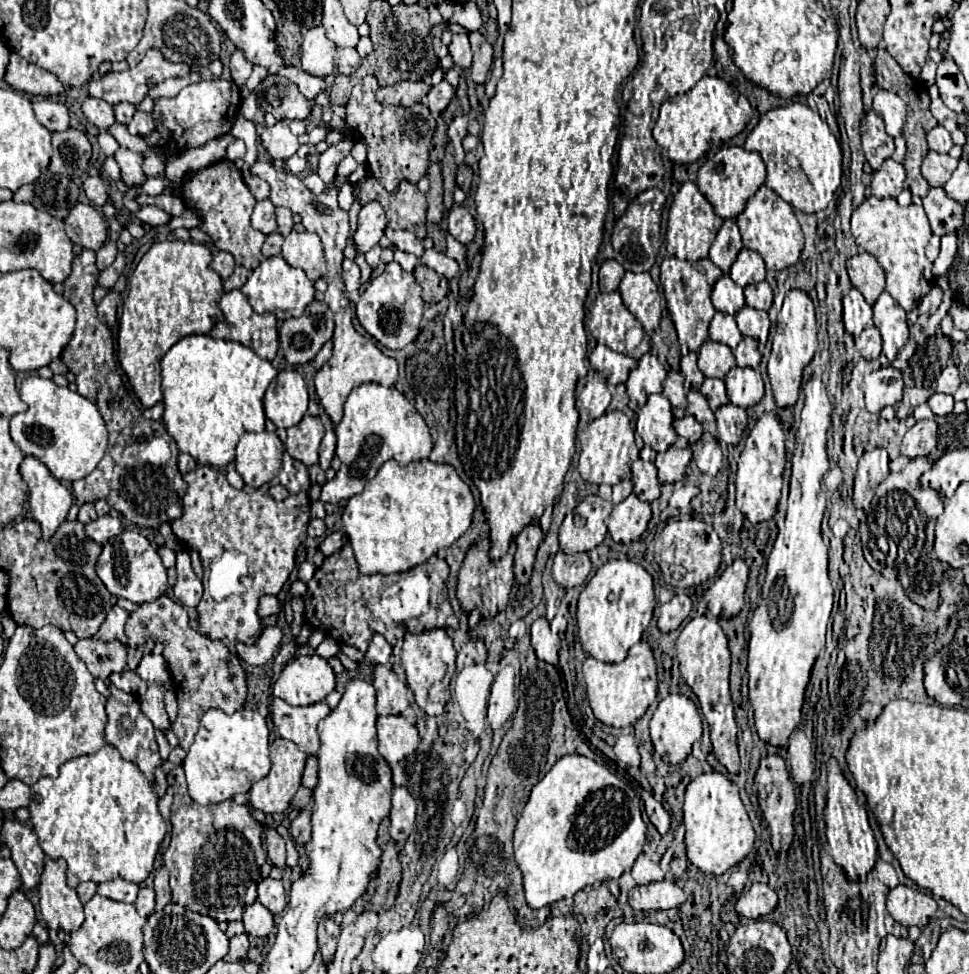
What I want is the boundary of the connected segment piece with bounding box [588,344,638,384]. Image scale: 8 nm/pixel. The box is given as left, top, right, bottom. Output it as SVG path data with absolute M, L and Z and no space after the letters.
M598 344L592 354L590 354L590 366L604 374L608 384L622 384L628 380L628 374L630 370L634 370L638 366L638 362L626 354L620 354L620 352L614 352L610 350L608 346L604 344Z

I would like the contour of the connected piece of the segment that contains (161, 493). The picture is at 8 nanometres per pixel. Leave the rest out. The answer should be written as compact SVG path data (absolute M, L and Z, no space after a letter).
M82 250L78 256L74 256L72 272L64 280L64 294L62 294L76 308L76 332L72 340L66 344L66 348L62 350L60 358L68 366L68 370L76 376L78 392L98 406L110 434L108 450L104 458L98 462L92 474L72 482L72 492L78 506L82 506L84 502L96 502L104 498L128 522L140 528L158 530L160 524L180 518L186 484L182 482L180 474L178 474L178 484L172 484L170 476L164 472L166 464L152 464L140 456L140 452L148 446L148 442L156 434L164 436L164 430L158 430L156 422L142 416L142 412L130 398L122 382L122 376L118 374L112 334L108 326L98 320L96 304L92 300L92 292L98 284L98 276L100 270L96 268L96 252Z

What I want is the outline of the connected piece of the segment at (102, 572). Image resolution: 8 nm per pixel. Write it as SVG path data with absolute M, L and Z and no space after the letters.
M126 528L118 538L110 538L102 546L102 554L96 562L96 574L100 580L106 584L110 594L116 598L126 598L134 604L144 604L144 602L154 602L160 598L166 588L166 568L158 556L158 552L152 548L146 536L142 536L138 530Z

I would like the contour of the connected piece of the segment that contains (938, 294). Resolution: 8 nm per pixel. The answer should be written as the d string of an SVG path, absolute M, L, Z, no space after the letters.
M934 284L934 286L930 288L930 292L922 298L922 302L920 302L920 306L918 306L918 312L920 312L920 314L922 314L922 312L934 314L934 312L938 310L940 302L942 302L942 288L940 288L938 284Z

